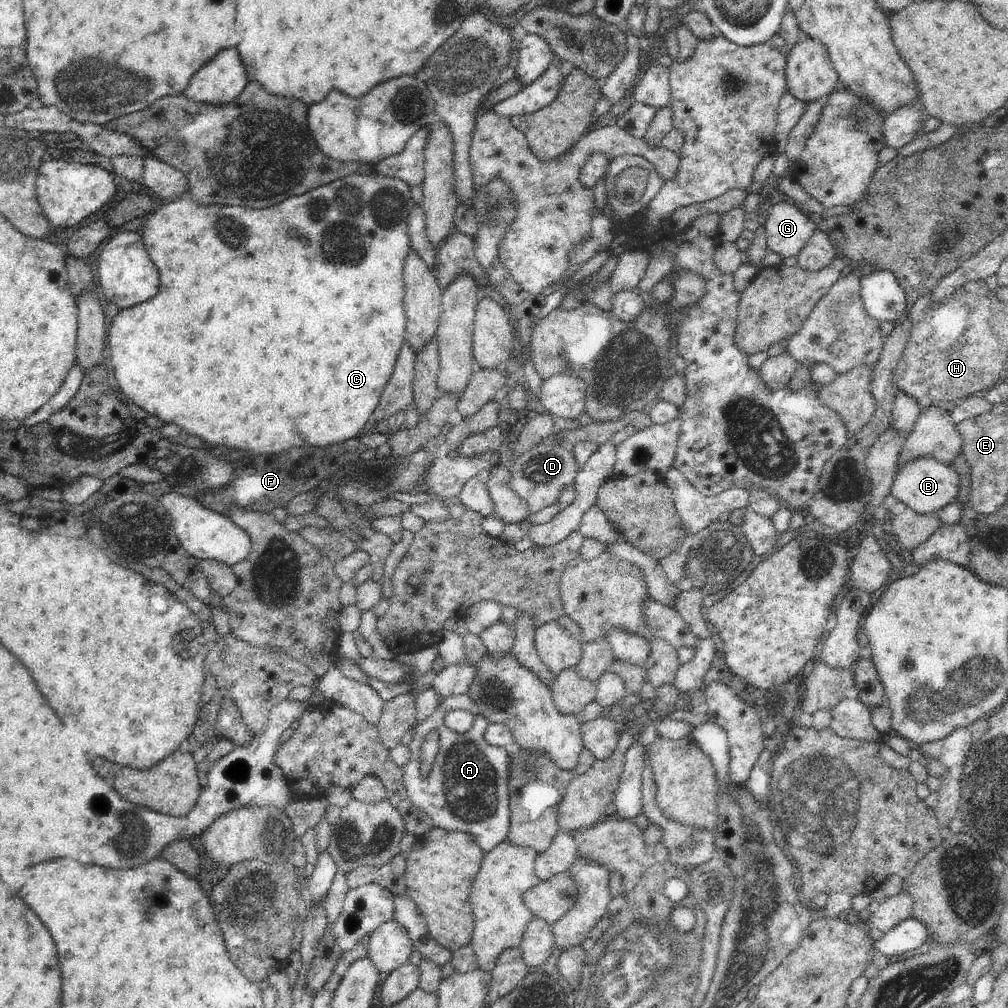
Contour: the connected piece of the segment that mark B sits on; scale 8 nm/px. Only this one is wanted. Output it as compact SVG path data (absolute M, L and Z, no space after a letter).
M920 457L900 467L899 473L893 480L890 493L916 514L927 515L936 513L956 501L959 493L958 482L959 471L952 466L945 466L932 457Z

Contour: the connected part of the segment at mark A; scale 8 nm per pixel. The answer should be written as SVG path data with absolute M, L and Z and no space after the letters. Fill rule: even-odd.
M468 693L443 699L434 714L416 727L408 745L411 757L404 766L403 778L409 799L428 813L434 827L472 835L485 854L506 840L512 815L508 788L511 756L504 747L495 747L486 742L485 732L489 724L482 713L475 711L475 702ZM458 709L474 712L473 726L463 734L449 729L444 723L444 714ZM430 738L438 740L438 752L423 779L420 754L424 752L424 740Z

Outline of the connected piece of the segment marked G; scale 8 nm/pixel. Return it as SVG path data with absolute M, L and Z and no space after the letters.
M786 198L772 206L763 227L768 250L783 259L798 256L817 228L818 224Z

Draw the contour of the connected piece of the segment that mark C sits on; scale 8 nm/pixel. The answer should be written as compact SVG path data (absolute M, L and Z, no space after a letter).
M376 172L370 174L354 173L353 175L338 179L330 184L324 185L321 188L310 190L301 196L292 196L286 202L272 206L272 208L264 208L262 210L248 210L245 207L227 206L227 205L209 205L201 206L193 199L190 191L184 192L178 200L164 204L154 214L149 214L149 218L140 232L143 237L144 247L150 256L150 259L158 272L160 272L160 290L158 294L142 304L133 306L129 309L119 311L113 318L110 332L107 334L107 354L106 362L111 368L112 374L115 376L114 382L117 387L120 387L122 393L126 395L126 400L131 400L138 405L148 415L156 416L164 424L173 423L179 425L186 433L198 436L201 440L212 442L212 444L228 444L230 448L242 448L242 450L252 450L258 454L282 454L294 446L314 446L327 447L354 439L359 430L367 424L370 415L374 412L376 405L380 402L383 390L392 376L395 364L397 363L398 355L400 354L403 342L405 341L405 328L407 325L407 316L404 310L403 298L405 295L405 282L403 279L403 268L406 257L411 251L410 239L408 236L408 217L414 210L415 203L410 195L410 186L406 181L395 179L392 177L380 176Z

